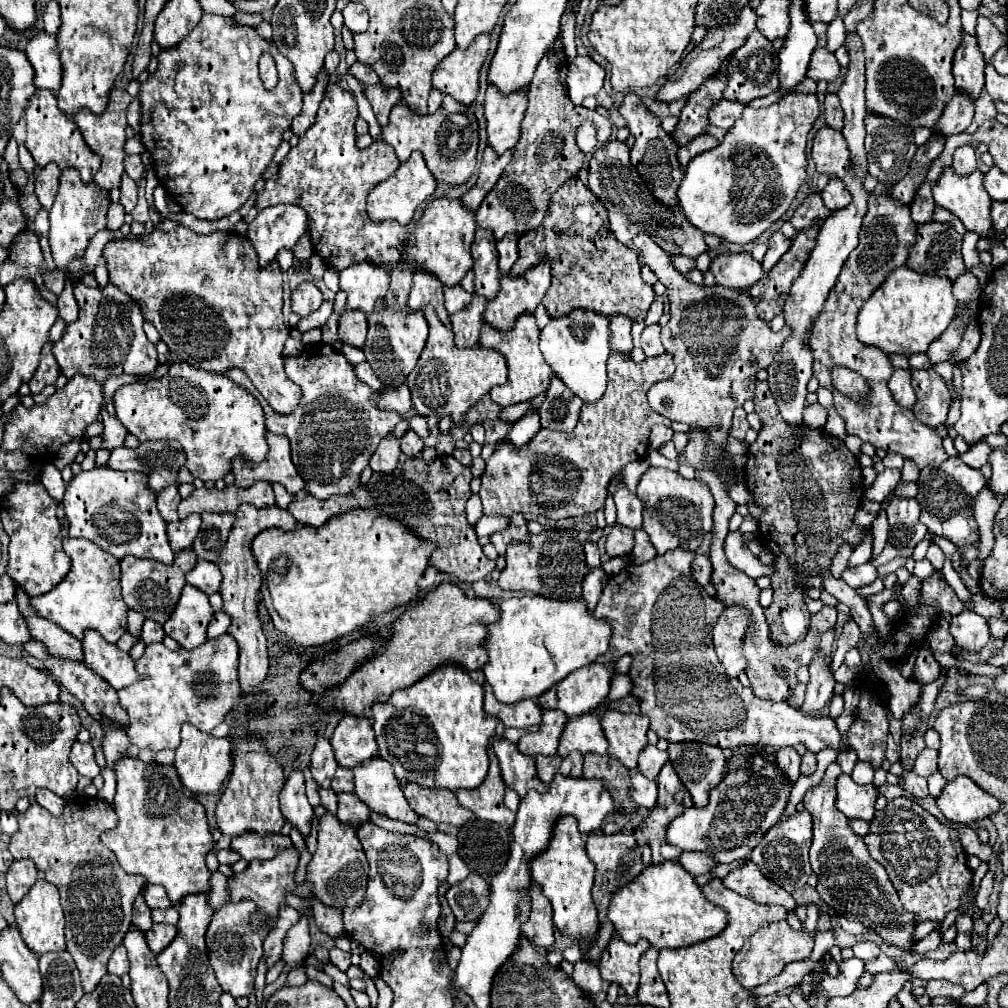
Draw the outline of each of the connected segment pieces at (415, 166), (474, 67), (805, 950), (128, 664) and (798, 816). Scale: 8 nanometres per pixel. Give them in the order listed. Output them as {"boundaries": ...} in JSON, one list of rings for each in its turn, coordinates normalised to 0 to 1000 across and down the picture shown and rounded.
{"boundaries":[[[[413,149],[403,161],[399,161],[395,165],[395,169],[383,177],[381,181],[377,181],[367,192],[365,192],[365,214],[371,218],[371,220],[383,220],[383,218],[391,218],[399,224],[403,224],[409,214],[411,214],[411,208],[431,190],[433,187],[433,179],[429,177],[429,173],[425,173],[425,167],[423,167],[423,161],[419,157],[419,153]]],[[[476,34],[464,48],[452,48],[448,50],[448,54],[444,54],[431,69],[429,73],[429,85],[438,89],[440,93],[446,93],[450,95],[454,101],[460,101],[460,103],[468,103],[470,97],[474,95],[474,75],[476,75],[476,67],[478,67],[478,62],[484,54],[484,48],[486,48],[486,34]]],[[[813,905],[812,909],[812,921],[808,925],[800,925],[798,921],[796,923],[786,923],[778,913],[770,915],[768,919],[756,919],[750,927],[746,927],[742,931],[742,935],[738,935],[736,942],[728,948],[726,952],[726,966],[730,968],[730,972],[738,978],[738,980],[748,980],[748,978],[754,978],[758,974],[762,974],[764,970],[772,968],[780,956],[784,954],[790,954],[790,952],[802,952],[804,946],[806,946],[806,940],[808,940],[808,929],[812,925],[817,925],[817,923],[823,923],[823,907],[821,905]]],[[[83,625],[81,645],[83,659],[95,669],[99,669],[115,685],[141,673],[133,665],[131,653],[125,647],[121,647],[115,639],[103,637],[103,633],[95,625]]],[[[802,804],[786,808],[782,813],[774,813],[766,823],[758,827],[750,843],[746,843],[744,851],[752,857],[756,867],[762,867],[772,879],[778,879],[784,887],[792,881],[796,881],[806,867],[804,855],[802,855],[802,843],[806,839],[806,808]]]]}

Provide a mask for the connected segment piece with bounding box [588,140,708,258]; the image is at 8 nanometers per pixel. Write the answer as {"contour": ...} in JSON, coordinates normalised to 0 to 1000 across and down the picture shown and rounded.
{"contour":[[[607,139],[591,147],[583,165],[583,187],[601,204],[605,216],[605,228],[609,236],[613,236],[617,242],[625,242],[627,236],[633,232],[643,232],[647,236],[669,240],[675,252],[685,256],[702,248],[698,240],[698,232],[683,220],[683,216],[675,206],[665,206],[649,196],[647,188],[641,185],[633,169],[627,165],[625,149],[621,147],[619,141]]]}

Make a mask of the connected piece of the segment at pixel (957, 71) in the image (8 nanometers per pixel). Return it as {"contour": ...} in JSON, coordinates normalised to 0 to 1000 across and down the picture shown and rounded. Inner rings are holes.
{"contour":[[[954,30],[954,42],[946,52],[944,73],[948,77],[948,89],[958,89],[966,95],[972,93],[976,85],[976,56],[970,48],[970,38]]]}

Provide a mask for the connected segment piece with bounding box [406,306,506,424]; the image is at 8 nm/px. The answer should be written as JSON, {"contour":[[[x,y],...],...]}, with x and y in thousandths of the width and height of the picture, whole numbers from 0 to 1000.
{"contour":[[[427,304],[421,306],[421,312],[427,323],[427,331],[415,355],[413,367],[405,371],[403,377],[409,389],[411,407],[419,413],[433,415],[446,411],[448,417],[454,421],[458,417],[458,411],[462,411],[462,407],[468,401],[472,401],[478,395],[478,391],[486,389],[488,383],[502,379],[502,355],[496,349],[476,341],[472,341],[470,345],[454,345],[450,339],[448,325],[438,321]]]}

